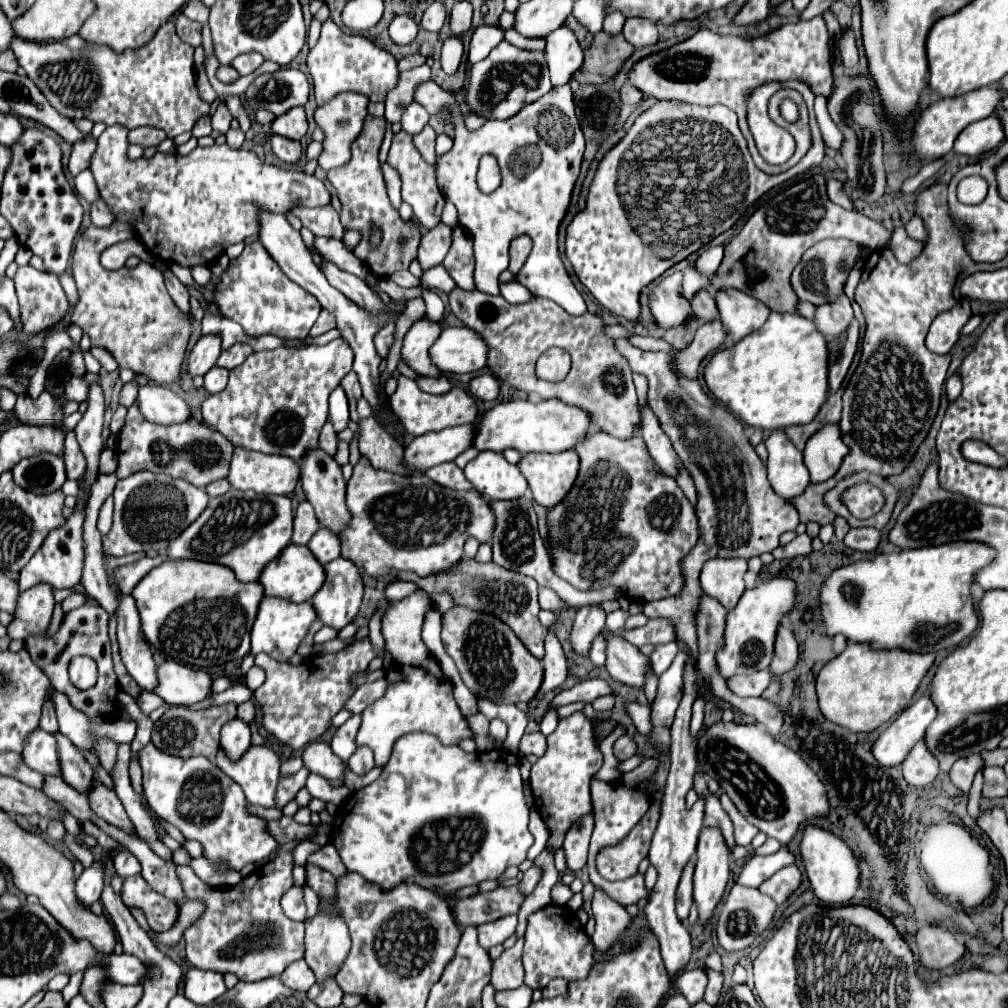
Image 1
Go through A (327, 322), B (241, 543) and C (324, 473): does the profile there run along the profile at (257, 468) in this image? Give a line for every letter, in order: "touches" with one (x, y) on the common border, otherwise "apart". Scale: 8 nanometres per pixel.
A: apart
B: touches (259, 493)
C: touches (300, 469)

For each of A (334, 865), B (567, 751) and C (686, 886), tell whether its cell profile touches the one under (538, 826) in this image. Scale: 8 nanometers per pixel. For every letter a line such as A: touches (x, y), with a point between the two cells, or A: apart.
A: apart
B: touches (544, 822)
C: apart

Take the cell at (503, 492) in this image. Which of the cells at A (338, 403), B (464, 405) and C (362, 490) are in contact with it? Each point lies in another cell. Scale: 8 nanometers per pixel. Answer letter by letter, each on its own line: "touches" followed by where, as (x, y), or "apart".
A: apart
B: apart
C: touches (480, 493)

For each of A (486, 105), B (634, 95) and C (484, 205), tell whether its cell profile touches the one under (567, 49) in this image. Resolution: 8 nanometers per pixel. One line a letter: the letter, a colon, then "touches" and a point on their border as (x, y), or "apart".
A: touches (548, 68)
B: apart
C: touches (562, 85)

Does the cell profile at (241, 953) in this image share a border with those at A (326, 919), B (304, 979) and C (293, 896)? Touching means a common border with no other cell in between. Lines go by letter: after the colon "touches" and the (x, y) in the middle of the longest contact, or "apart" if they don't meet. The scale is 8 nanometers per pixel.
A: touches (304, 940)
B: touches (290, 963)
C: touches (283, 910)

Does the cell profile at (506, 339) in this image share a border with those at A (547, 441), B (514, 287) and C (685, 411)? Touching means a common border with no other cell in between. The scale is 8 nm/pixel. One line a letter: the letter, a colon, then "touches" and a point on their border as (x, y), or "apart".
A: touches (571, 405)
B: touches (513, 303)
C: touches (622, 356)

